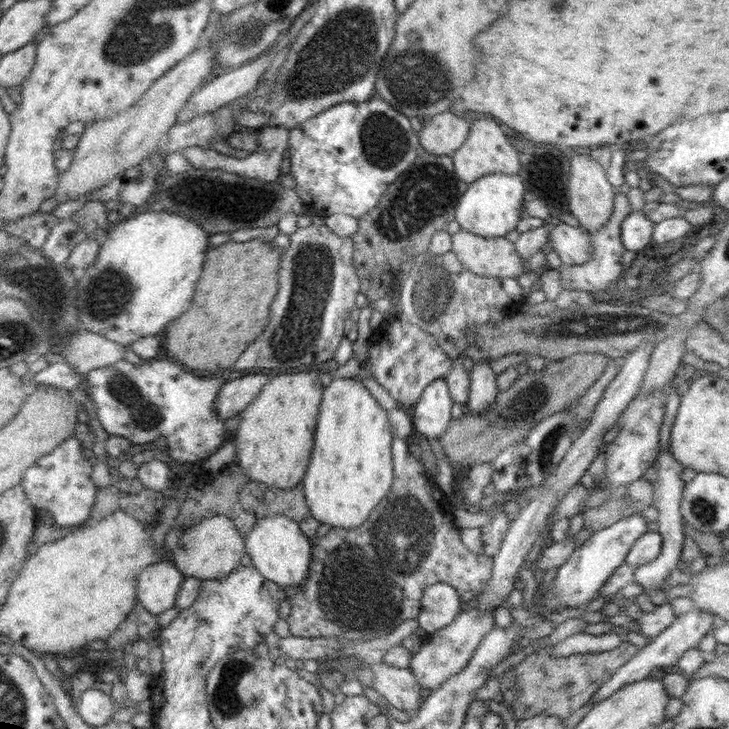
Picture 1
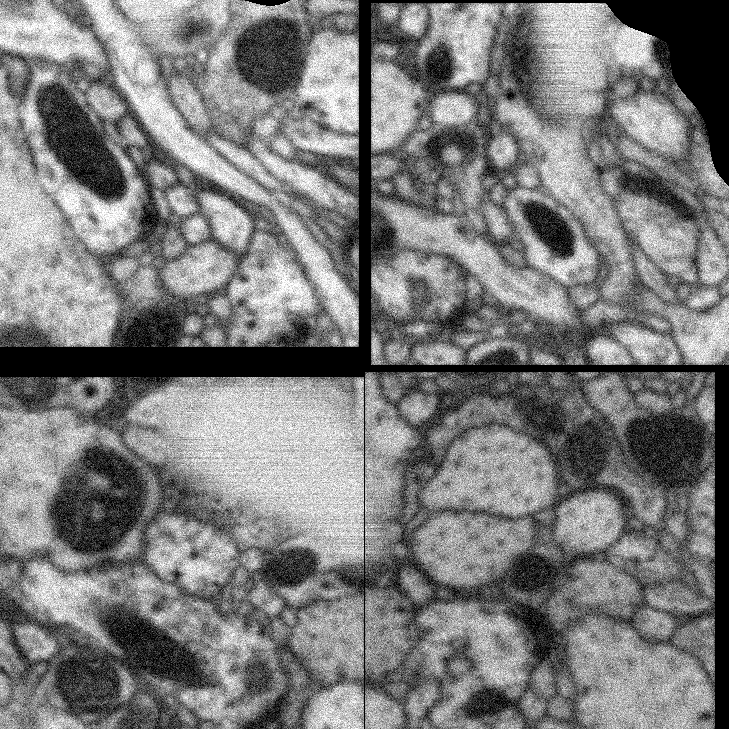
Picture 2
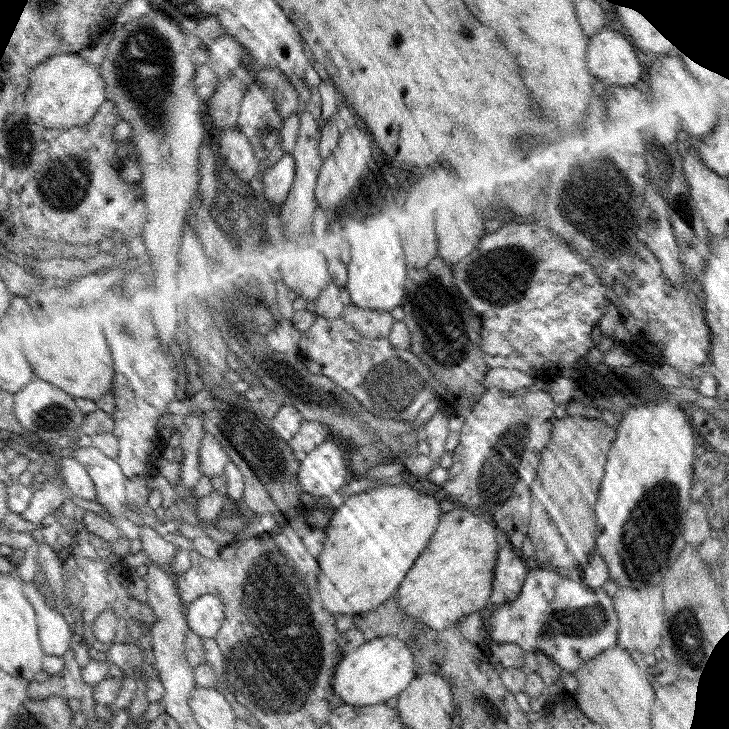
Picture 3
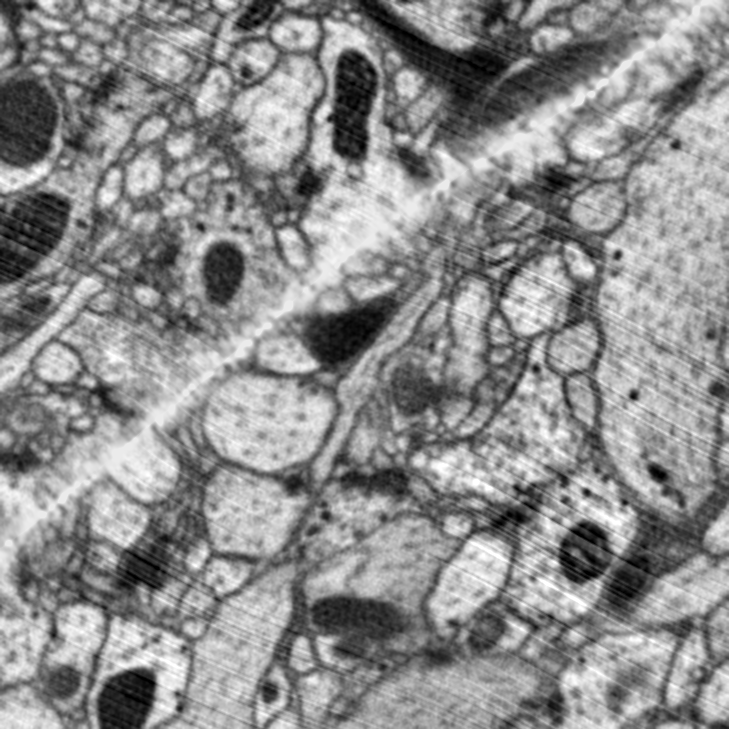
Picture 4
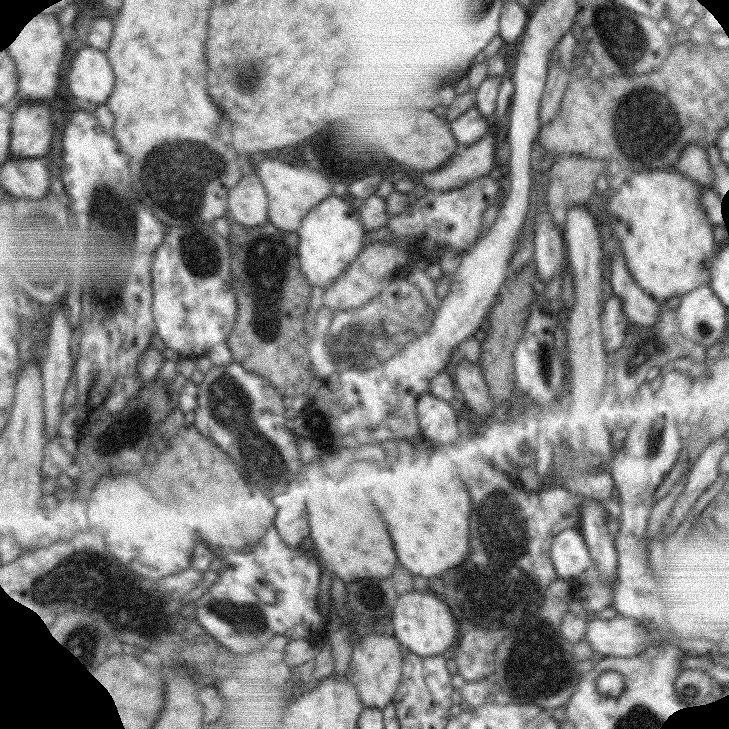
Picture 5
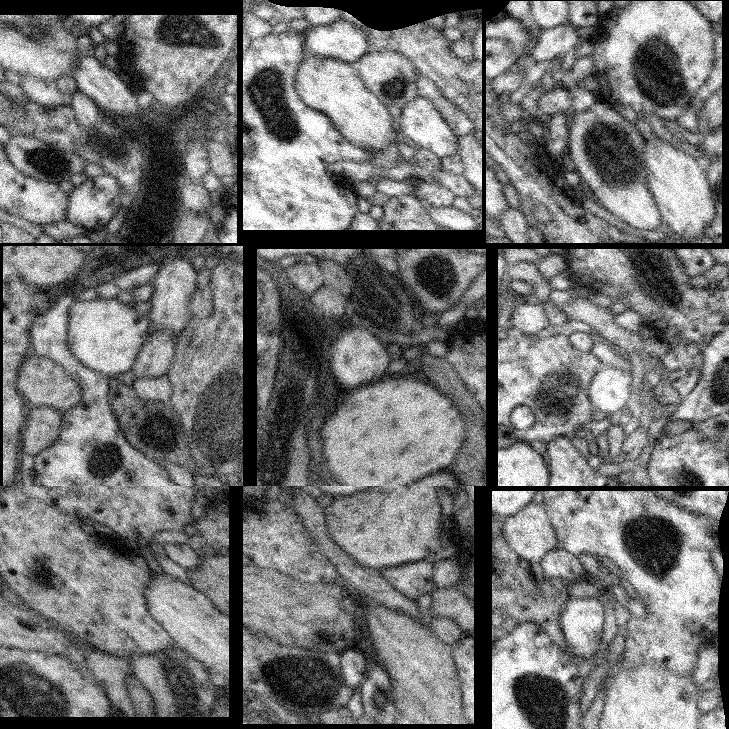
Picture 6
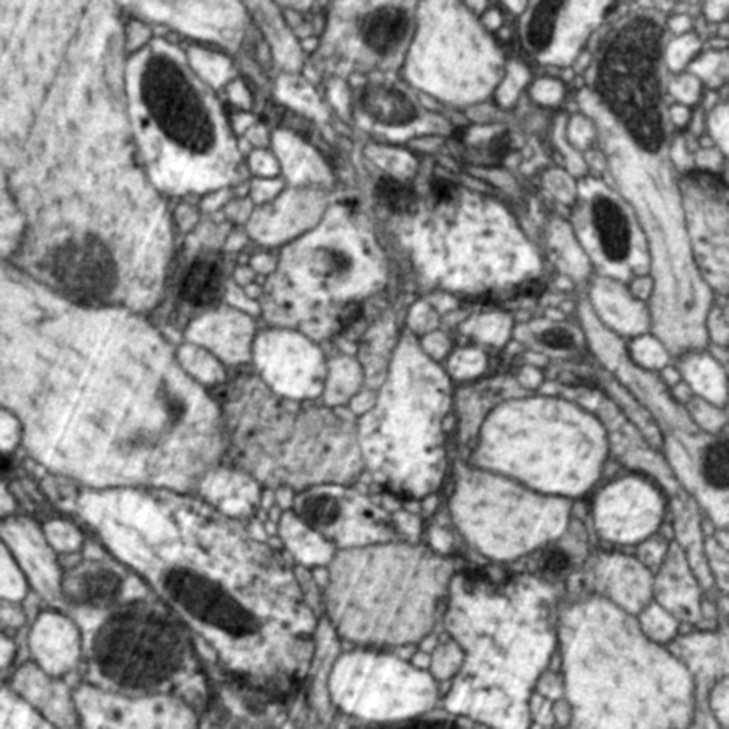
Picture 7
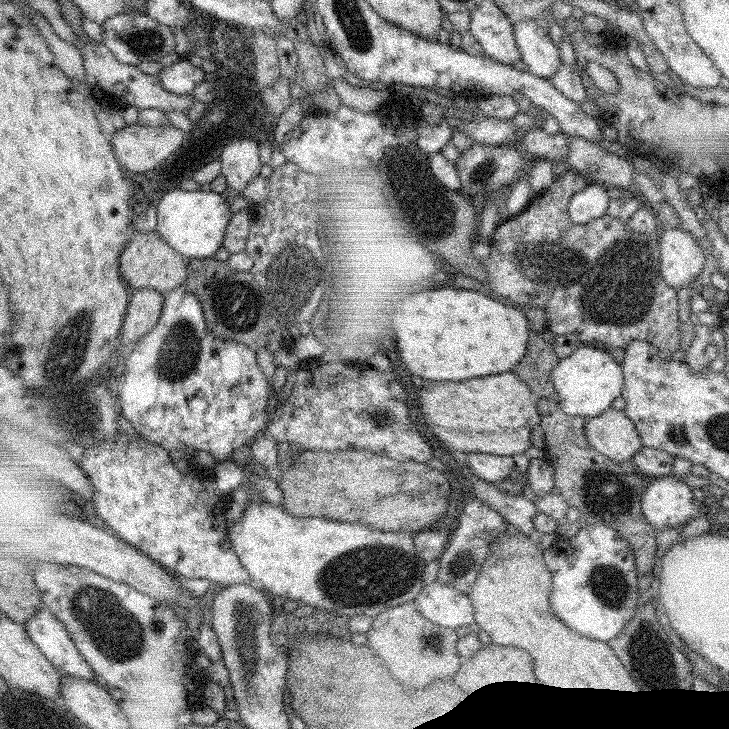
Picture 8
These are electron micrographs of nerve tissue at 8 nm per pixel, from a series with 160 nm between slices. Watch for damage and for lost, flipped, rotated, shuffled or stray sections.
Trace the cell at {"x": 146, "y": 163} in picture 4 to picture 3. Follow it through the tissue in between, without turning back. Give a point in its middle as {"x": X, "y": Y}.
{"x": 81, "y": 485}

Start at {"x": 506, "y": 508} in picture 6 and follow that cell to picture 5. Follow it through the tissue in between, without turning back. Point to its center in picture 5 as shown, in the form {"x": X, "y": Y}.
{"x": 423, "y": 625}

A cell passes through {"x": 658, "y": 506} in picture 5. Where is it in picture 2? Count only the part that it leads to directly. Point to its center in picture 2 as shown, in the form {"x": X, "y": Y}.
{"x": 704, "y": 340}

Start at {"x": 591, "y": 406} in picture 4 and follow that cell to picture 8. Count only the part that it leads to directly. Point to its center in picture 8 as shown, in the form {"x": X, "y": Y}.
{"x": 144, "y": 311}

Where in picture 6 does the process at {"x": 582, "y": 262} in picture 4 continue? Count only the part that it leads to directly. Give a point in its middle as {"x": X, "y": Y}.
{"x": 97, "y": 480}

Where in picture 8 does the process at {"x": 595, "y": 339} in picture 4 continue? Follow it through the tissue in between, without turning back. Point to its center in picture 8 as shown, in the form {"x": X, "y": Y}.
{"x": 145, "y": 260}

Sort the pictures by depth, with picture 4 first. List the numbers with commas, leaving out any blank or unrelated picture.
4, 6, 8, 3, 1, 5, 2, 7

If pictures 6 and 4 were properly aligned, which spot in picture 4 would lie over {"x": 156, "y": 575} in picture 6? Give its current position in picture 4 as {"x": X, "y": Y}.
{"x": 480, "y": 546}

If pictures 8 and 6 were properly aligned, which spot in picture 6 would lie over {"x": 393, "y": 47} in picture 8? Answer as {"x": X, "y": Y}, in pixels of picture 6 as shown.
{"x": 319, "y": 132}

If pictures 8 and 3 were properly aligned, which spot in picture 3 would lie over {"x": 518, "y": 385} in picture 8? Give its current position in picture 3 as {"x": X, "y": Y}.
{"x": 412, "y": 597}

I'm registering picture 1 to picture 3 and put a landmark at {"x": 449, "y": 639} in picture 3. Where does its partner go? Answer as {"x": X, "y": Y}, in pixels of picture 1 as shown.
{"x": 234, "y": 481}

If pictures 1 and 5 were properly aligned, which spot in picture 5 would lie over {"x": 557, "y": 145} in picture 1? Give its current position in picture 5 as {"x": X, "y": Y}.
{"x": 332, "y": 120}

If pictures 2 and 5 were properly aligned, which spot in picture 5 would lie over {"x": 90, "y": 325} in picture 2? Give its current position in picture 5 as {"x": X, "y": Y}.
{"x": 315, "y": 103}

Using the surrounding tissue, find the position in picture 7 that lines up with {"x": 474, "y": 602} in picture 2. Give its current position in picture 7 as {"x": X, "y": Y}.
{"x": 495, "y": 583}

